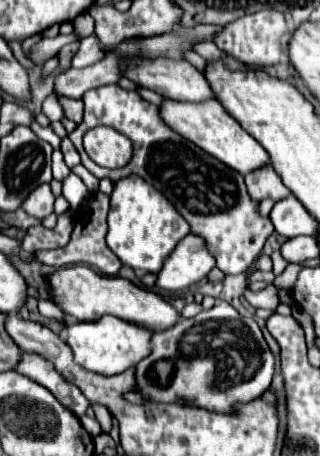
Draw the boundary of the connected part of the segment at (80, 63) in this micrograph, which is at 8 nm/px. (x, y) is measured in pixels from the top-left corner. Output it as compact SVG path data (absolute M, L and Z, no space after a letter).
M91 33L89 37L83 37L81 39L81 45L79 45L79 51L75 53L73 61L71 61L71 67L87 67L87 65L93 65L97 61L103 59L103 49L99 45L99 39L95 33Z

